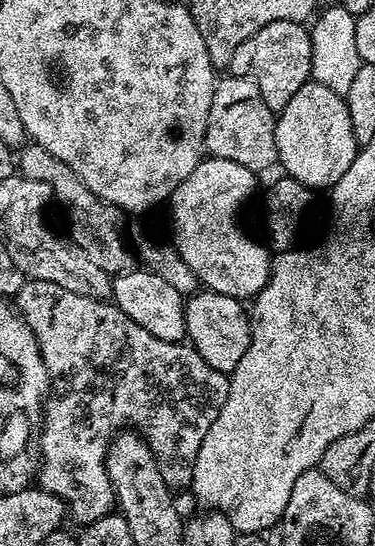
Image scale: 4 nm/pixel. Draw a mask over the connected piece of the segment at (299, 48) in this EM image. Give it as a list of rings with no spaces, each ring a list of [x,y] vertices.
[[[282,20],[281,22],[269,22],[269,26],[261,26],[261,30],[253,34],[253,38],[245,38],[245,42],[237,46],[229,68],[234,75],[245,76],[252,80],[257,90],[261,90],[261,98],[265,106],[269,106],[271,112],[278,114],[285,106],[289,106],[289,98],[293,98],[293,94],[297,94],[297,90],[301,90],[301,86],[305,86],[311,80],[312,62],[313,46],[310,31],[300,21]]]

